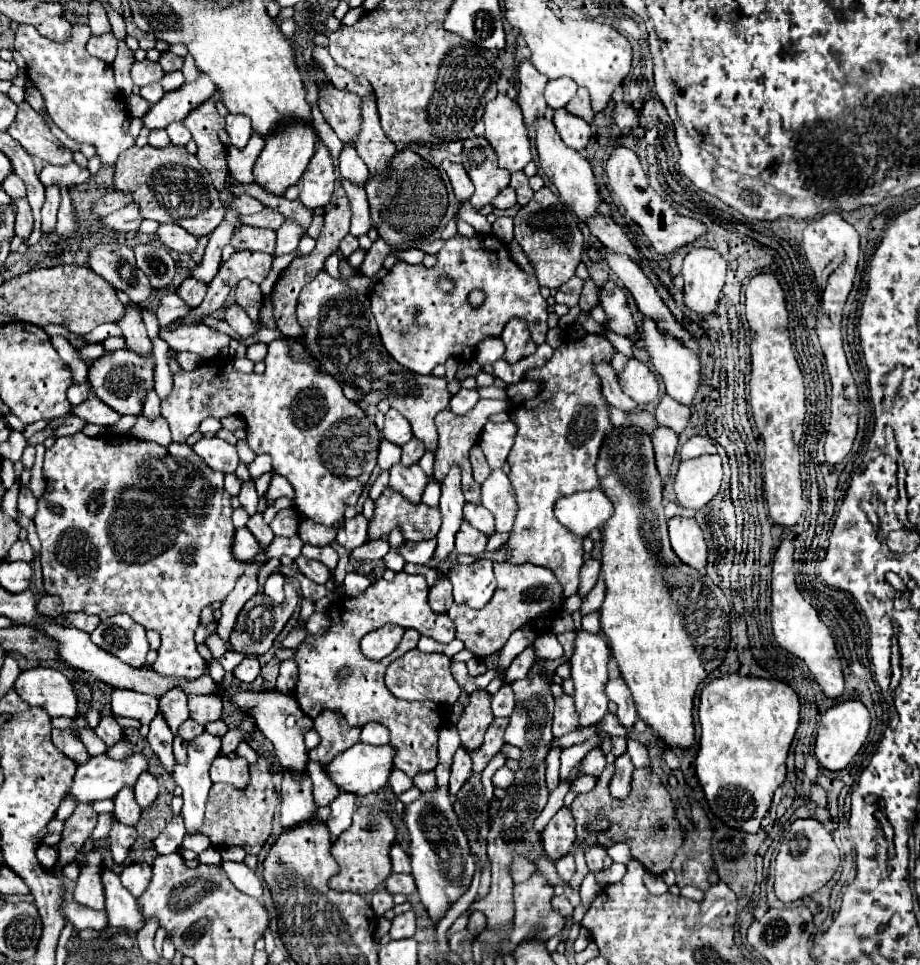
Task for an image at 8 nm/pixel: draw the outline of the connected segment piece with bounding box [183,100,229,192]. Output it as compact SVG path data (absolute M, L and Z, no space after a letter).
M207 100L203 106L193 110L183 124L193 134L193 140L197 142L197 158L201 166L209 172L215 190L223 190L227 182L227 162L225 162L225 146L219 142L217 132L225 126L225 118L217 112L215 102Z

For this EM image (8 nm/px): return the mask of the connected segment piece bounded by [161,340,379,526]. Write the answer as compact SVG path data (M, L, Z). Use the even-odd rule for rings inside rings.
M281 340L269 344L263 374L241 374L231 368L229 358L211 358L201 362L201 366L193 372L177 372L173 376L173 384L175 386L167 400L161 400L161 416L171 428L173 442L185 442L207 416L245 418L249 448L255 454L271 456L273 470L285 476L295 490L295 508L317 524L337 524L343 518L345 506L355 506L369 480L369 474L377 464L379 430L375 428L373 420L367 418L359 406L343 396L339 382L327 372L317 372L309 364L291 360L287 344Z

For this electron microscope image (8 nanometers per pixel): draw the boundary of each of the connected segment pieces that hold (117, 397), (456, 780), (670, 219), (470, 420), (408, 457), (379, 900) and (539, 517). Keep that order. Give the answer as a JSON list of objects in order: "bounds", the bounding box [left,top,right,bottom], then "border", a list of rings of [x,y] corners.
[{"bounds":[89,348,155,414],"border":[[[125,348],[125,350],[107,352],[101,358],[93,360],[89,366],[89,384],[91,384],[91,390],[115,412],[141,414],[143,400],[147,392],[153,390],[153,372],[155,372],[153,356],[139,356],[137,352]]]},{"bounds":[449,746,471,798],"border":[[[463,746],[455,752],[453,766],[451,766],[451,782],[449,782],[449,792],[455,798],[463,782],[471,776],[471,752],[463,750]]]},{"bounds":[605,146,705,256],"border":[[[617,146],[609,160],[607,160],[607,166],[605,166],[605,174],[609,178],[609,188],[615,192],[615,196],[621,200],[621,204],[625,206],[625,212],[627,216],[637,222],[643,232],[647,234],[651,246],[655,248],[657,254],[663,254],[663,256],[669,256],[671,252],[675,252],[679,246],[685,246],[687,242],[693,242],[697,240],[703,232],[705,232],[705,226],[695,220],[695,218],[687,218],[687,216],[681,216],[677,214],[651,186],[649,186],[649,176],[645,174],[637,154],[631,150],[631,148],[625,148],[625,146]]]},{"bounds":[433,400,511,504],"border":[[[479,400],[477,406],[473,410],[469,410],[467,416],[455,416],[451,414],[451,410],[443,410],[437,414],[435,418],[435,426],[437,426],[437,432],[439,432],[439,446],[435,450],[435,464],[433,464],[433,480],[435,482],[443,482],[443,478],[447,476],[449,468],[453,464],[457,464],[461,468],[461,476],[463,476],[463,494],[465,494],[465,500],[471,502],[471,504],[481,504],[481,486],[475,484],[473,480],[473,474],[471,474],[471,464],[469,464],[469,448],[473,444],[477,444],[479,440],[479,434],[483,430],[483,426],[487,424],[489,416],[491,414],[499,414],[499,412],[509,412],[511,410],[511,404],[507,400]]]},{"bounds":[401,438,425,466],"border":[[[411,438],[411,440],[407,442],[407,446],[403,446],[401,464],[403,464],[403,466],[411,466],[411,464],[419,462],[419,458],[423,456],[423,452],[425,452],[423,442],[421,442],[421,440],[417,440],[417,438]]]},{"bounds":[371,890,395,916],"border":[[[377,890],[375,894],[373,894],[373,900],[371,900],[371,908],[373,908],[373,912],[377,914],[377,916],[383,916],[389,908],[393,908],[395,904],[393,904],[393,896],[391,894],[387,894],[387,890]]]},{"bounds":[505,334,615,596],"border":[[[583,334],[581,338],[569,340],[563,346],[559,346],[553,354],[553,358],[541,366],[531,368],[525,372],[523,380],[533,380],[541,386],[539,394],[527,402],[523,402],[523,408],[527,412],[511,412],[511,422],[517,426],[515,444],[507,456],[507,462],[511,466],[509,480],[517,494],[517,520],[513,526],[513,536],[505,544],[511,550],[511,564],[523,564],[531,562],[537,566],[545,566],[555,572],[559,582],[563,584],[563,596],[571,596],[577,592],[579,586],[579,568],[583,564],[583,546],[581,538],[577,534],[571,534],[557,518],[553,516],[553,506],[561,496],[569,496],[579,490],[591,490],[599,488],[599,476],[595,472],[595,464],[599,458],[599,450],[603,444],[603,438],[613,430],[611,424],[611,412],[609,404],[601,394],[601,378],[595,372],[595,366],[601,362],[611,362],[615,356],[613,344],[601,336],[601,334]]]}]

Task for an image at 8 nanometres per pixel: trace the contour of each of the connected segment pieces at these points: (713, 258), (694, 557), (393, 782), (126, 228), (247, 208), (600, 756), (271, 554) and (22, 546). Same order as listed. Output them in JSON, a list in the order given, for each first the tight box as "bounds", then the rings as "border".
[{"bounds":[681,248,725,316],"border":[[[693,248],[685,256],[681,272],[685,278],[685,304],[699,316],[711,314],[725,282],[725,258],[713,248]]]},{"bounds":[669,516,707,572],"border":[[[683,516],[671,518],[669,538],[671,538],[673,552],[681,558],[681,562],[703,572],[707,564],[707,546],[695,518],[683,518]]]},{"bounds":[389,768,413,796],"border":[[[393,768],[393,772],[391,772],[391,778],[389,778],[389,786],[393,788],[395,796],[399,796],[399,794],[403,794],[405,790],[413,788],[413,780],[411,780],[407,774],[403,774],[401,770]]]},{"bounds":[103,202,143,232],"border":[[[131,202],[127,204],[125,208],[109,214],[103,218],[105,226],[107,228],[113,228],[115,232],[137,232],[141,222],[143,222],[143,216],[141,216],[141,208],[139,204]]]},{"bounds":[233,194,263,214],"border":[[[243,194],[243,200],[241,200],[239,196],[235,196],[233,202],[235,202],[235,210],[237,210],[239,214],[257,214],[257,212],[263,210],[261,202],[255,200],[255,198],[251,198],[249,194]]]},{"bounds":[577,746,605,776],"border":[[[595,746],[593,750],[589,750],[587,756],[583,760],[579,760],[577,768],[579,768],[579,776],[585,776],[585,774],[599,776],[605,768],[605,754],[603,754],[601,746]]]},{"bounds":[265,535,304,559],"border":[[[295,535],[291,538],[275,537],[273,542],[265,550],[268,559],[281,559],[283,556],[289,558],[297,558],[301,554],[301,546],[304,543],[299,540],[299,536]]]},{"bounds":[7,540,33,562],"border":[[[17,540],[13,546],[11,546],[11,554],[7,560],[23,560],[23,562],[33,562],[33,548],[29,546],[27,540]]]}]

